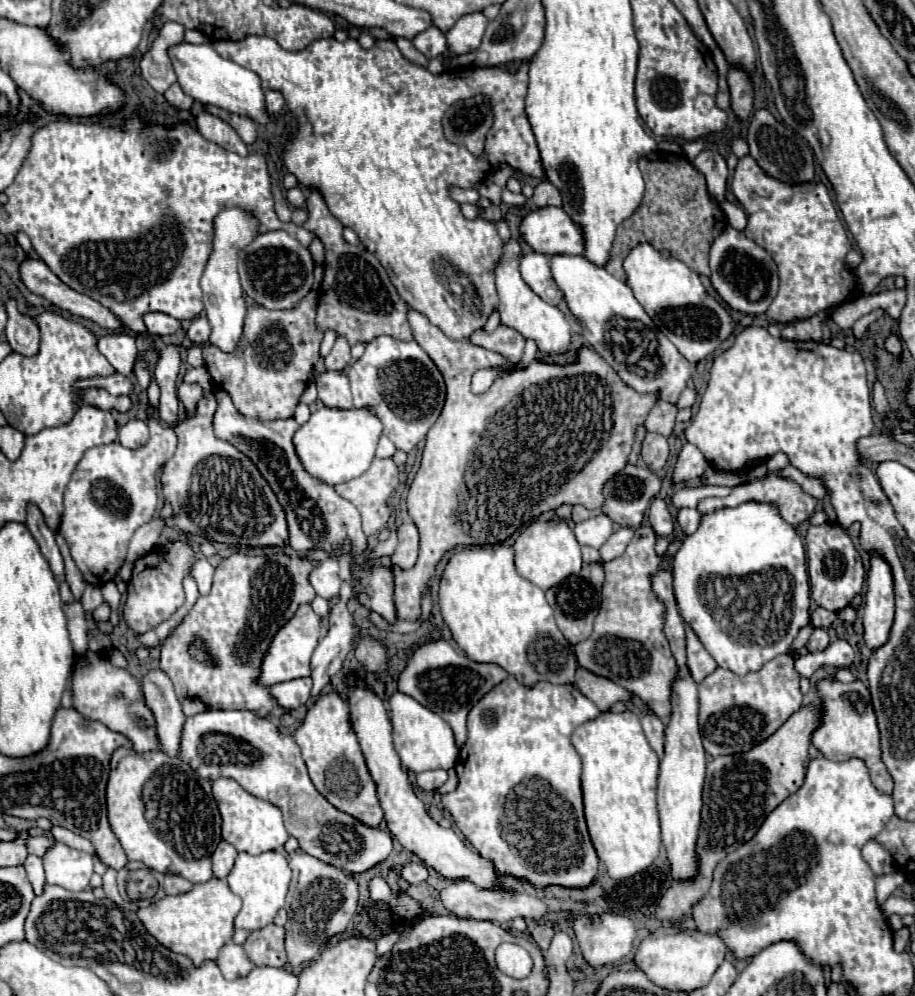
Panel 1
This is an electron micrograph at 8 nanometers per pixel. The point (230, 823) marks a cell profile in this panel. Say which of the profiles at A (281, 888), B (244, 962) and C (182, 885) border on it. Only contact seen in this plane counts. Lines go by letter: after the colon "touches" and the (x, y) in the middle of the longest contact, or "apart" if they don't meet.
A: touches (258, 854)
B: apart
C: apart

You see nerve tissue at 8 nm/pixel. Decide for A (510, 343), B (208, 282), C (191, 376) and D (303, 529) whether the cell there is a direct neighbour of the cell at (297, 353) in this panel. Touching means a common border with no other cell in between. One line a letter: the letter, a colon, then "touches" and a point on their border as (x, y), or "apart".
A: apart
B: touches (240, 337)
C: touches (210, 375)
D: touches (244, 414)

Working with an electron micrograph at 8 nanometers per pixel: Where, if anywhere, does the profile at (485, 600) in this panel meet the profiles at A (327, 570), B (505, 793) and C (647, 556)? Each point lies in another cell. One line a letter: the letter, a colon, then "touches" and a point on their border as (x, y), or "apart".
A: apart
B: touches (538, 681)
C: touches (575, 656)

